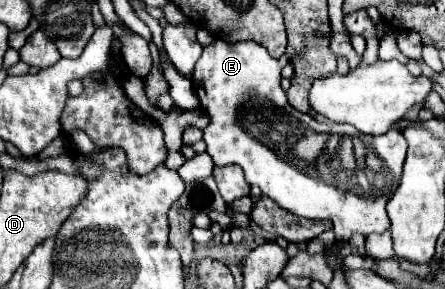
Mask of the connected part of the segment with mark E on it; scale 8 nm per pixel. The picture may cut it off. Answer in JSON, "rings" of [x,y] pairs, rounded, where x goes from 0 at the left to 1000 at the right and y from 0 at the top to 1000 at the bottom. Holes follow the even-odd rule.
{"rings":[[[483,138],[479,152],[470,152],[470,159],[456,166],[456,194],[447,201],[447,221],[438,221],[434,304],[438,304],[443,332],[447,332],[452,381],[470,401],[470,436],[456,450],[456,484],[465,498],[465,533],[479,547],[483,574],[515,574],[515,567],[542,574],[546,595],[551,595],[555,637],[582,644],[587,671],[600,678],[600,685],[609,685],[609,692],[618,692],[631,720],[640,720],[640,727],[649,727],[649,734],[658,734],[667,747],[681,747],[681,754],[739,754],[748,768],[748,782],[753,782],[757,830],[784,830],[793,803],[811,803],[816,817],[825,817],[834,803],[861,803],[861,796],[870,796],[874,789],[874,754],[870,754],[865,706],[879,685],[879,664],[897,644],[897,609],[901,609],[901,581],[906,581],[906,554],[910,554],[910,526],[915,526],[915,484],[910,484],[906,457],[892,450],[892,443],[874,443],[856,471],[829,471],[829,464],[816,464],[802,443],[780,436],[780,429],[748,429],[744,422],[744,436],[717,436],[717,422],[703,401],[676,394],[672,381],[654,374],[654,360],[645,353],[645,325],[631,304],[631,242],[645,221],[649,221],[645,187],[636,187],[627,208],[618,208],[618,201],[604,194],[604,180],[591,159],[582,159],[573,145],[533,145],[524,159],[519,145]],[[699,443],[730,443],[730,450],[721,450],[721,464],[703,464],[703,484],[699,484]],[[775,484],[793,484],[793,498],[798,498],[798,484],[811,484],[811,512],[793,512],[793,533],[789,533],[789,519],[775,519],[775,526],[784,526],[784,540],[798,540],[798,554],[771,540],[771,498],[775,498]]]}

